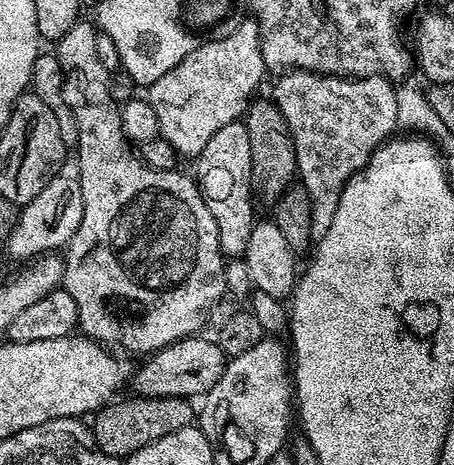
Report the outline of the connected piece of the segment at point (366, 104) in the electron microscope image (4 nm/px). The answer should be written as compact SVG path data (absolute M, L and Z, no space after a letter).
M288 71L283 74L284 77L276 85L276 94L274 100L277 107L282 111L282 115L288 124L287 131L292 137L292 146L296 152L296 172L298 174L299 184L304 186L310 199L312 208L312 235L319 239L326 235L330 223L334 223L334 211L338 211L338 199L342 195L345 183L351 179L353 174L367 163L370 155L379 145L383 145L397 132L396 116L398 115L398 103L396 102L397 86L386 77L330 77L326 73L306 73L303 71Z

